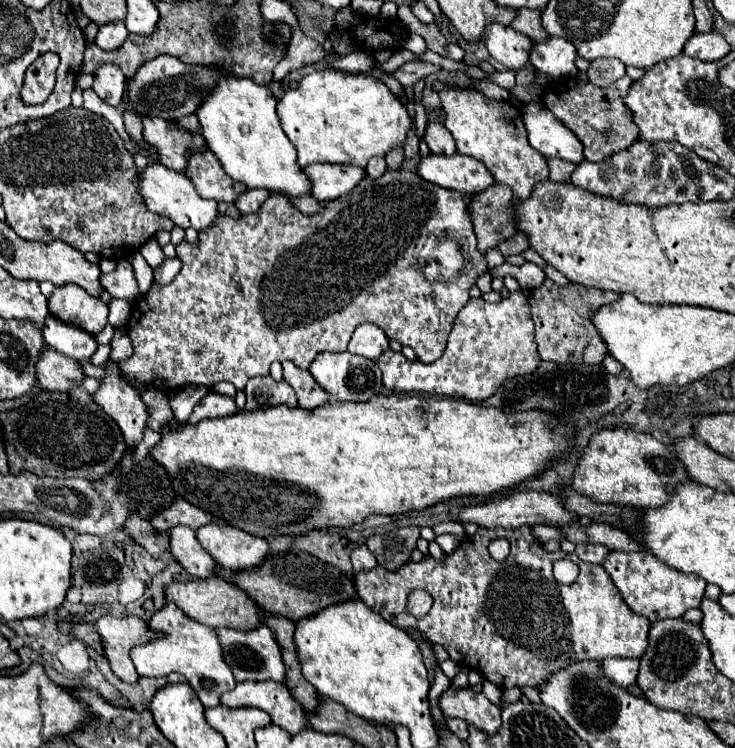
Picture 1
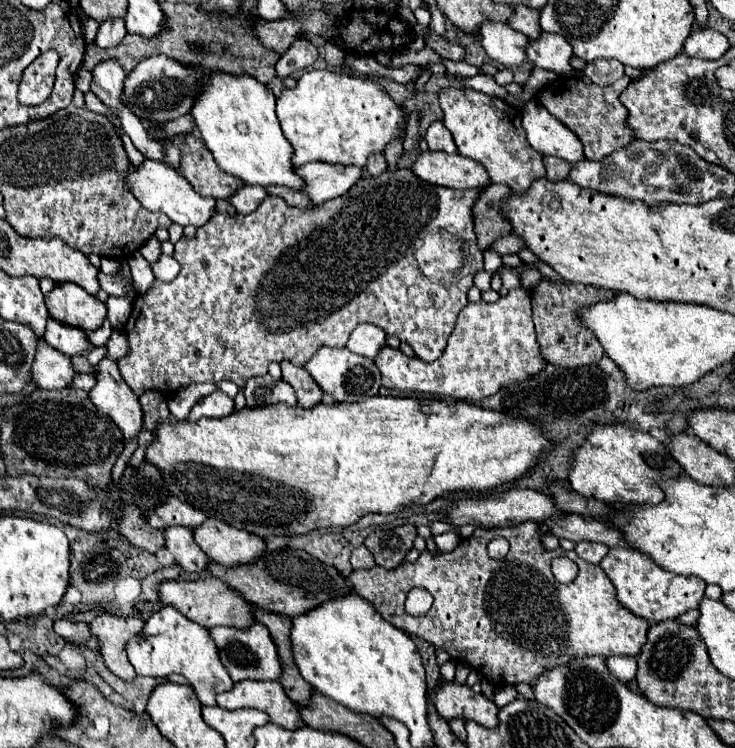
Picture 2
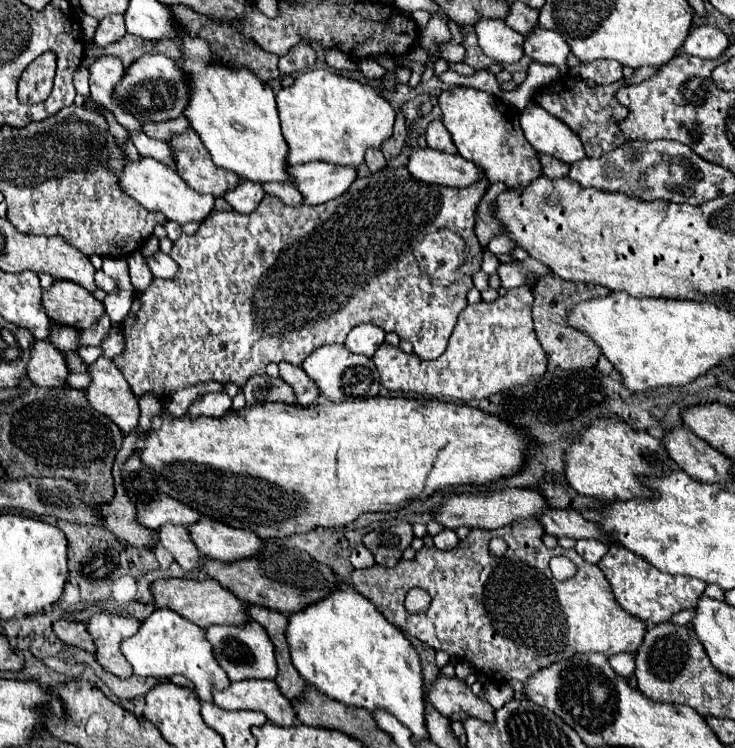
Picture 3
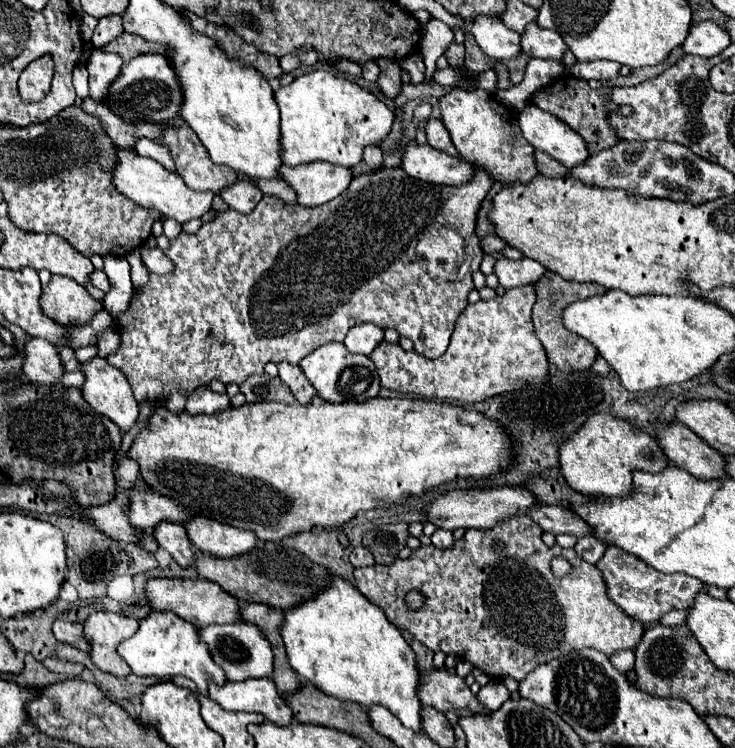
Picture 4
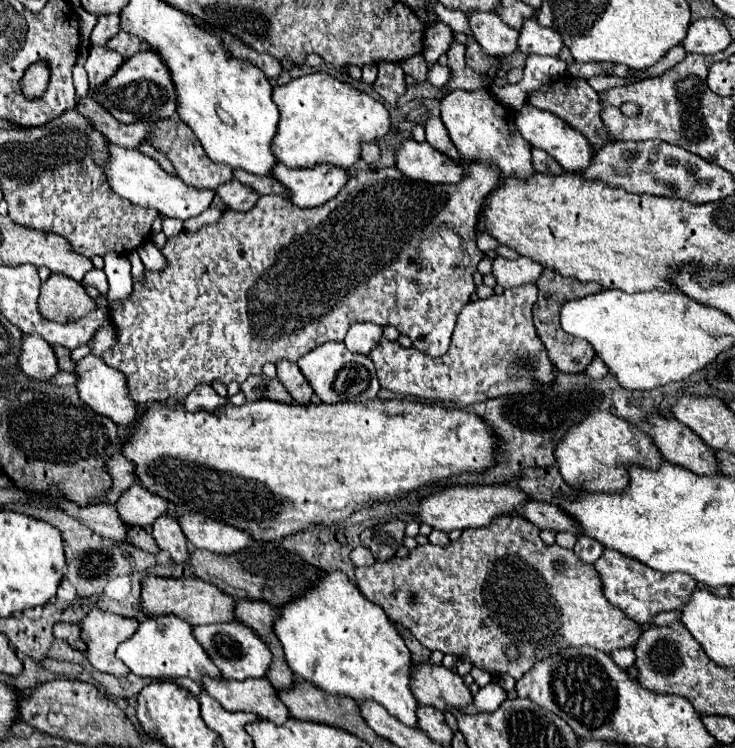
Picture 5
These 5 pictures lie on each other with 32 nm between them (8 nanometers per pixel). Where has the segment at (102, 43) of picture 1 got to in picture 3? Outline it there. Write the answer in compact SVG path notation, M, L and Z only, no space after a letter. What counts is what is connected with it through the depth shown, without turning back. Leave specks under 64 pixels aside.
M108 16L106 20L100 22L100 26L96 28L96 36L94 36L94 42L98 46L108 46L116 40L122 40L124 38L124 18L122 16Z

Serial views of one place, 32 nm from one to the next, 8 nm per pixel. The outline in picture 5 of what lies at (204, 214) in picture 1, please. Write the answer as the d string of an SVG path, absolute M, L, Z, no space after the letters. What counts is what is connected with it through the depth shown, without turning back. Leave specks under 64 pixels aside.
M110 144L108 150L110 150L110 160L108 160L108 166L104 168L108 182L116 194L124 196L132 204L138 204L144 208L156 208L162 216L178 218L182 222L188 218L200 216L204 210L210 208L210 202L214 198L212 190L196 190L184 184L176 174L172 176L164 172L156 160L140 154L138 150L120 148L116 144Z

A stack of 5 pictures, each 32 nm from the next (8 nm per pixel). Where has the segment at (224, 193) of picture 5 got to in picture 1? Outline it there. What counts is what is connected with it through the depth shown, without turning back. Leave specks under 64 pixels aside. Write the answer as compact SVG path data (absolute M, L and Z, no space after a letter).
M246 190L238 200L236 200L236 206L242 214L256 214L264 200L268 200L270 192L264 192L264 190Z

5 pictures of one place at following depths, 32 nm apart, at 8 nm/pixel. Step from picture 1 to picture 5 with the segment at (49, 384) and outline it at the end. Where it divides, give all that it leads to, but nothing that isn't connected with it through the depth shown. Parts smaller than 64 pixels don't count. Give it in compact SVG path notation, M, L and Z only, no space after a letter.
M24 334L20 368L26 378L38 382L50 382L58 372L58 358L54 348L40 336Z

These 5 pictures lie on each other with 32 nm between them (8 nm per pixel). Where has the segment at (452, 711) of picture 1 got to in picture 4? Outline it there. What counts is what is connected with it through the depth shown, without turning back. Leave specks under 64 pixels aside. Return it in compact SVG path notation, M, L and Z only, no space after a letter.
M438 668L422 678L420 684L420 700L422 704L432 704L442 714L450 710L460 710L460 706L472 714L490 716L490 710L484 708L478 698L470 692L468 684L456 674L448 674L444 668Z

